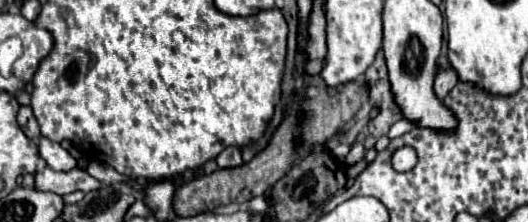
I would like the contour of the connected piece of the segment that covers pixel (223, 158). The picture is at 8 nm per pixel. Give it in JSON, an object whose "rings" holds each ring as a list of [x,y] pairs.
{"rings":[[[227,146],[227,150],[223,150],[223,152],[217,156],[217,164],[219,164],[219,168],[233,168],[233,166],[243,164],[243,160],[241,160],[241,150],[239,150],[237,146]]]}

